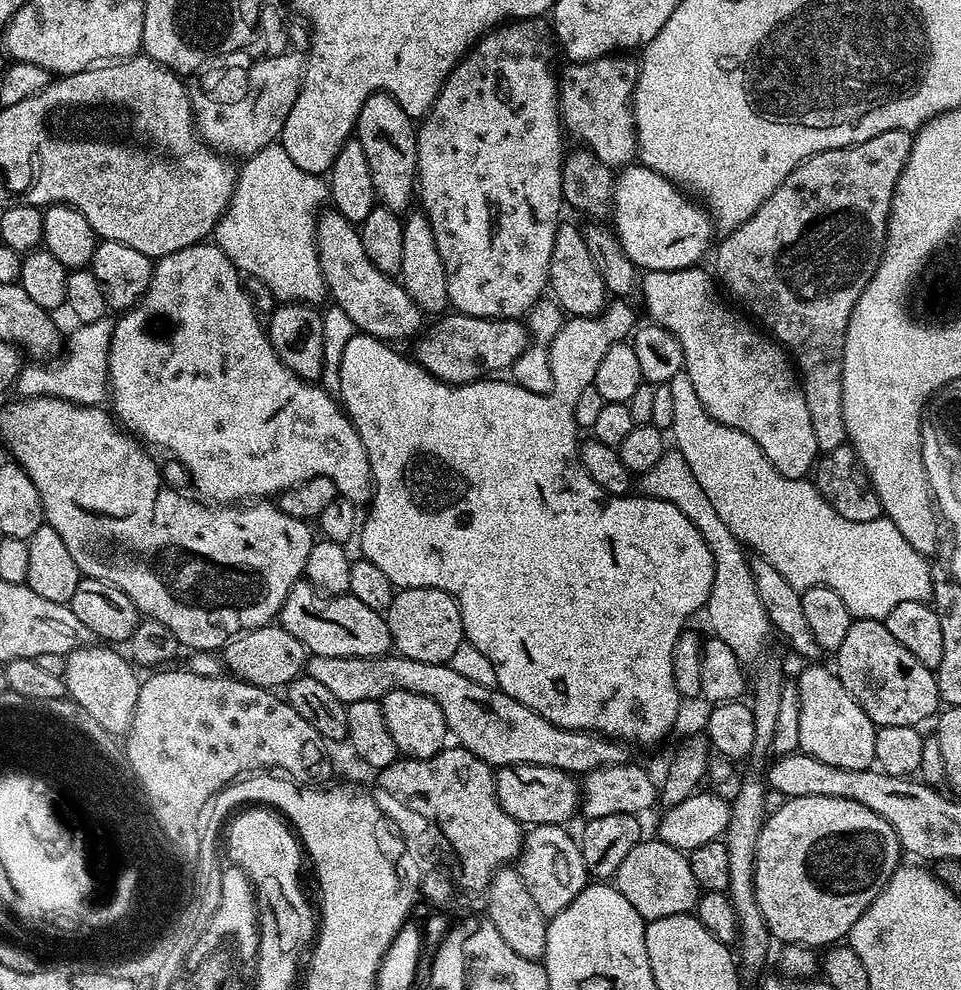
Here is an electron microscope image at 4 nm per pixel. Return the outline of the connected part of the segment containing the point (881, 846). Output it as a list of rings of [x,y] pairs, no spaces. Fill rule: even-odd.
[[[793,796],[785,799],[778,811],[771,813],[761,826],[753,872],[754,890],[769,937],[781,945],[816,946],[819,940],[840,942],[858,922],[858,918],[874,902],[897,868],[901,867],[902,849],[898,834],[874,810],[866,810],[862,802],[829,796]]]

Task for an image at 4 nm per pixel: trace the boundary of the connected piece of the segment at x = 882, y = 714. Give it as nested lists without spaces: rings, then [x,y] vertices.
[[[853,619],[842,646],[835,650],[834,659],[834,671],[842,686],[846,686],[854,702],[866,710],[873,724],[881,728],[915,728],[923,725],[923,720],[931,721],[941,707],[935,671],[922,666],[922,662],[918,662],[918,658],[914,658],[914,654],[910,654],[910,650],[906,650],[879,620]]]

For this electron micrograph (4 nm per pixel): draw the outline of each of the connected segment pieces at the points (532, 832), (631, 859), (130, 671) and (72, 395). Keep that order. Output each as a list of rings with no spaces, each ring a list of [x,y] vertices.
[[[537,824],[529,827],[523,833],[522,843],[520,845],[520,855],[518,857],[518,871],[526,890],[530,890],[530,898],[534,898],[534,906],[546,918],[557,916],[574,898],[578,898],[580,891],[589,883],[590,873],[584,864],[582,850],[580,849],[577,837],[568,833],[567,827],[559,824]]]
[[[659,838],[641,839],[634,850],[626,854],[622,866],[616,871],[614,886],[646,922],[691,913],[699,905],[702,895],[687,855]]]
[[[96,647],[79,648],[68,653],[63,675],[64,686],[67,695],[87,713],[91,713],[103,729],[108,730],[112,736],[120,738],[127,733],[132,724],[132,715],[136,712],[142,680],[141,677],[136,677],[137,669],[121,653],[120,657],[112,649],[115,647]]]
[[[108,318],[76,326],[72,337],[69,340],[67,337],[66,347],[59,359],[55,362],[32,362],[21,368],[15,387],[32,388],[32,396],[56,396],[59,400],[68,400],[71,404],[103,405],[110,396],[108,351],[112,345],[113,327],[113,321]]]

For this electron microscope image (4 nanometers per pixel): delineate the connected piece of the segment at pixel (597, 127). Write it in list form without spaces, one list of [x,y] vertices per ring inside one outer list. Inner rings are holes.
[[[613,54],[599,56],[593,60],[577,60],[565,63],[564,69],[559,69],[558,83],[560,85],[560,114],[563,127],[569,137],[577,136],[583,147],[590,150],[601,164],[609,166],[624,166],[637,155],[636,123],[632,117],[632,91],[636,89],[636,73],[638,64],[635,59],[627,60],[627,55]]]

